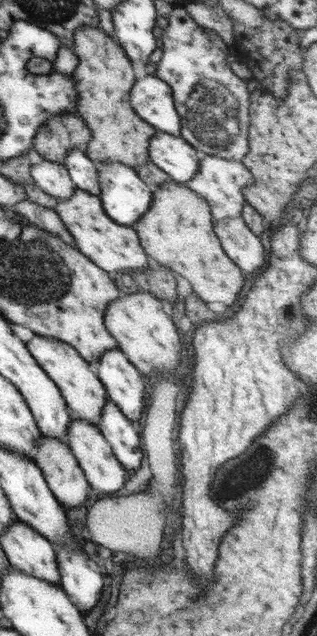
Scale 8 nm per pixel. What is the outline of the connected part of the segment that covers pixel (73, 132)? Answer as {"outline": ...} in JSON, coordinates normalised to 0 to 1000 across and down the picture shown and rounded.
{"outline":[[[246,176],[189,178],[120,201],[101,231],[139,252],[205,258],[218,236],[271,239],[284,215],[284,203]]]}

